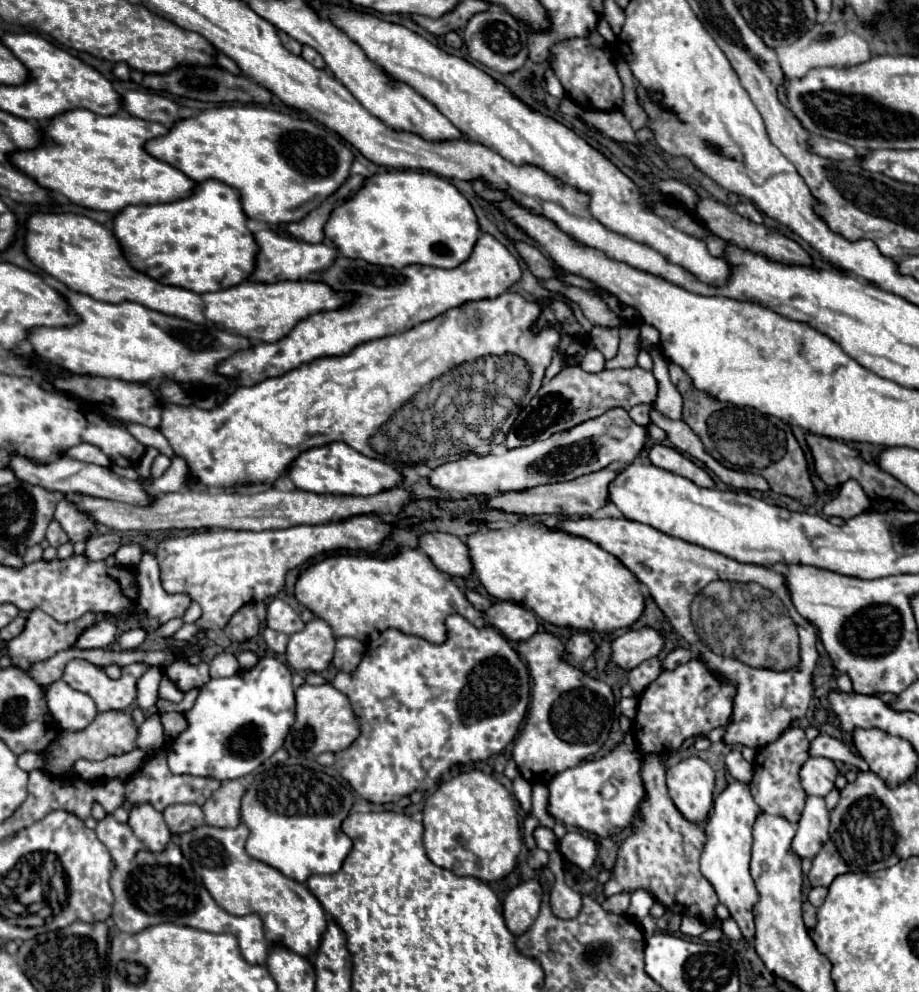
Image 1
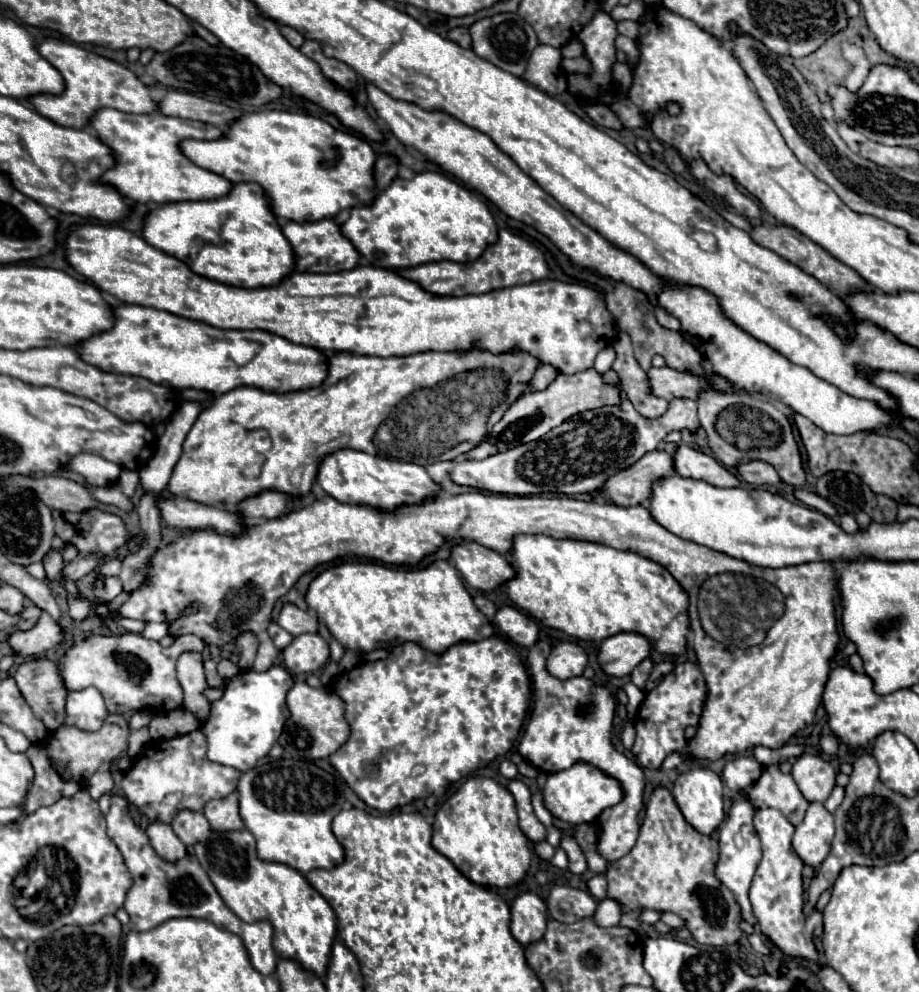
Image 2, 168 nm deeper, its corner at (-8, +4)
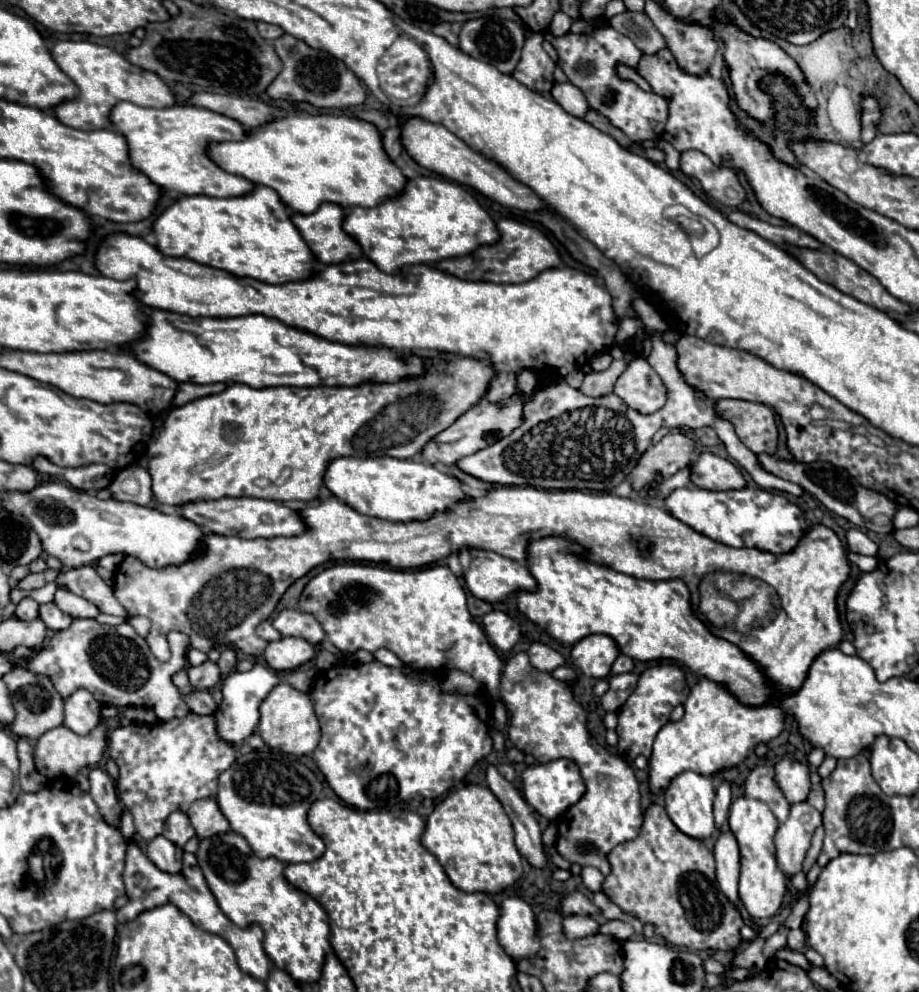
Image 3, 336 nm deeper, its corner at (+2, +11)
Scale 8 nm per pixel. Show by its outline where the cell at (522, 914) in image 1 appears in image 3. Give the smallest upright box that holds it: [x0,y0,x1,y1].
[498,896,538,962]

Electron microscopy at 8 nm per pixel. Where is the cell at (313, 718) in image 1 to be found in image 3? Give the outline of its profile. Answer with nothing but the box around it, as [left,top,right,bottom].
[258,682,320,756]

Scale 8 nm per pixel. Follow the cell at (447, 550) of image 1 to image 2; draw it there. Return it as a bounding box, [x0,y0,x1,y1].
[450,541,514,591]

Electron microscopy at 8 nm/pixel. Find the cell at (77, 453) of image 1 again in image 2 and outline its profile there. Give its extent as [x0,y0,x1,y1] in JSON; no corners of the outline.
[70,453,120,485]

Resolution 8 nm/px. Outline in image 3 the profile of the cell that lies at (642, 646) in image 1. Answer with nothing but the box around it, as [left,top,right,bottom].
[570,634,618,678]

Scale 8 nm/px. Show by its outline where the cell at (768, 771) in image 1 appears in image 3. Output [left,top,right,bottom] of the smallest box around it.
[746,766,790,824]

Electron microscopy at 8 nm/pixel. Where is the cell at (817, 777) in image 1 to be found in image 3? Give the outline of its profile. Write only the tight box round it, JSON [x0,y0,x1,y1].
[774,760,810,804]

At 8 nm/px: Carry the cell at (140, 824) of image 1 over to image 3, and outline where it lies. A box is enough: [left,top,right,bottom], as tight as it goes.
[146,836,182,874]

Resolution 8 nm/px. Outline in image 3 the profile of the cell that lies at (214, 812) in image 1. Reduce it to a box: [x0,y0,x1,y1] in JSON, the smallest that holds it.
[186,798,230,838]

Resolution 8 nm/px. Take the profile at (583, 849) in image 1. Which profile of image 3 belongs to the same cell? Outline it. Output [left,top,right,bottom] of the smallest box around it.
[582,868,604,892]

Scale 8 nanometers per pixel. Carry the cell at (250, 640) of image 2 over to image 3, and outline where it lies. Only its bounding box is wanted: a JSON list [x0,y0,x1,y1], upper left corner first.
[216,648,236,676]

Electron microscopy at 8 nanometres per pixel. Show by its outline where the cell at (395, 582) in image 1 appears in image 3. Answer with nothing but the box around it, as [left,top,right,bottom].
[300,564,502,702]

